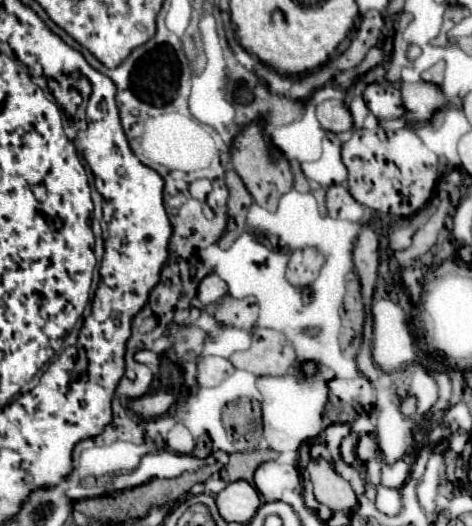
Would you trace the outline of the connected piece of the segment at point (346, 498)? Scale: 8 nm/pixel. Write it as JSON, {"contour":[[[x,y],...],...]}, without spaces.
{"contour":[[[325,458],[309,462],[307,470],[313,482],[313,494],[319,502],[327,504],[331,510],[349,510],[357,504],[351,484],[337,474]]]}

